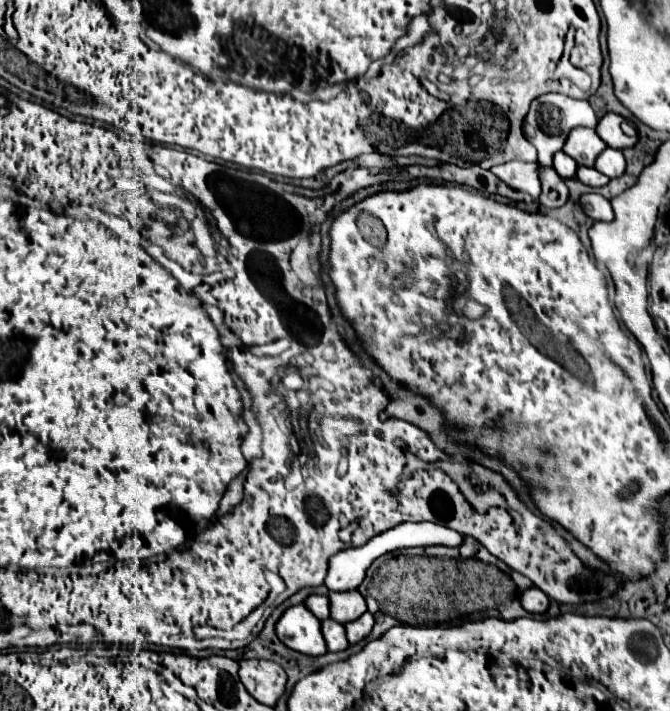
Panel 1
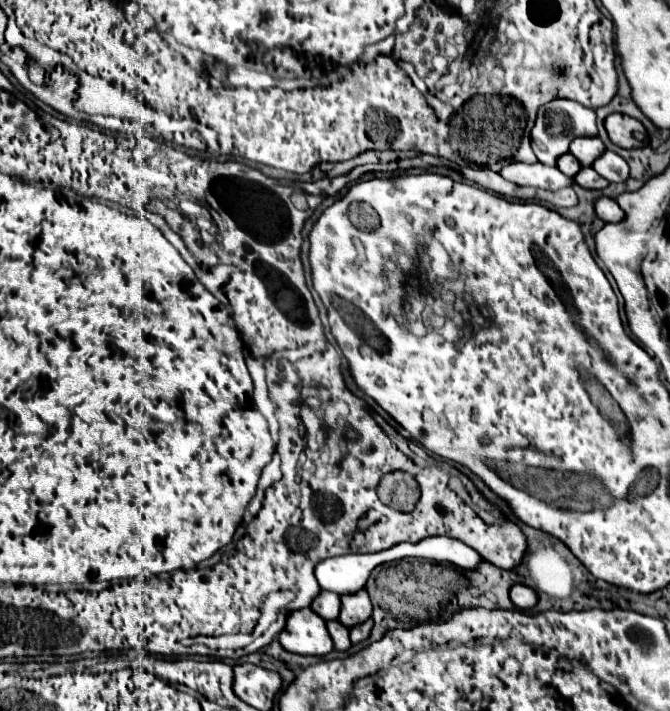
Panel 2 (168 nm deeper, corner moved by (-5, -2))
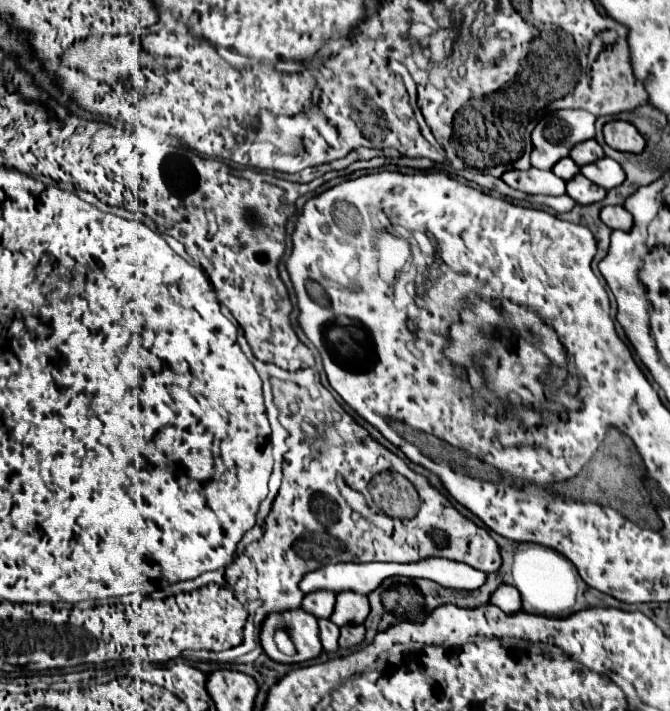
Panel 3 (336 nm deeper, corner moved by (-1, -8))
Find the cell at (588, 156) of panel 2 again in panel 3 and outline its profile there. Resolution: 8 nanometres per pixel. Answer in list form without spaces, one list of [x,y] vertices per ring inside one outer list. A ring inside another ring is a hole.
[[[588,139],[588,141],[578,143],[576,147],[572,147],[570,157],[574,159],[574,163],[576,163],[578,167],[582,167],[582,165],[594,163],[596,159],[602,159],[602,157],[604,157],[604,151],[602,151],[602,147],[600,147],[594,139]]]

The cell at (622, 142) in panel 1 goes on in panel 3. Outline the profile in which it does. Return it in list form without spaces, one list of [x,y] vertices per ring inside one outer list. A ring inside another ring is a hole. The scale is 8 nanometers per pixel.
[[[610,121],[604,125],[604,137],[606,143],[616,151],[628,151],[628,153],[642,153],[644,151],[644,139],[638,133],[638,129],[628,121]]]

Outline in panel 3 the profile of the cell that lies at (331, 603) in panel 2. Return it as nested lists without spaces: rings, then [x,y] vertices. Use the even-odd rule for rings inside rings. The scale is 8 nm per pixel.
[[[312,591],[312,593],[304,595],[302,609],[312,613],[318,619],[328,619],[332,615],[334,601],[336,601],[336,593],[332,593],[332,591]]]

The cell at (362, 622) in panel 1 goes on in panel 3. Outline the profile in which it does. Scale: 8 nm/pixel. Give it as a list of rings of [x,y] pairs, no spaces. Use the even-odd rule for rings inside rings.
[[[348,625],[340,629],[340,647],[354,647],[364,639],[364,625]]]

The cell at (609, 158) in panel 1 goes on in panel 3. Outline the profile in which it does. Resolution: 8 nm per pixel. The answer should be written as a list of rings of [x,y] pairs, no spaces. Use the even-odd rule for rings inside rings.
[[[604,157],[604,159],[598,159],[594,163],[584,165],[582,173],[584,173],[584,177],[588,177],[592,183],[604,187],[606,191],[622,185],[622,181],[624,181],[622,167],[610,157]]]

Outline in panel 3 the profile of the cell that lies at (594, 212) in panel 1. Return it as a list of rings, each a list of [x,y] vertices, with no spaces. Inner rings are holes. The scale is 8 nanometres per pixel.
[[[604,207],[600,217],[610,229],[622,229],[622,231],[632,229],[632,215],[624,207]]]

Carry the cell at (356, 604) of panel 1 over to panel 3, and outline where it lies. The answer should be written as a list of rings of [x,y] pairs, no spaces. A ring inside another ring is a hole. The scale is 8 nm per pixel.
[[[342,591],[336,595],[336,607],[332,613],[332,623],[338,627],[342,625],[360,625],[370,613],[370,603],[366,595],[352,593],[352,591]]]

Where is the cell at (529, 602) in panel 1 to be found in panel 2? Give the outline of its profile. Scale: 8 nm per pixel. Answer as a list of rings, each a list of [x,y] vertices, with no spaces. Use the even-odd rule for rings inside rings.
[[[514,585],[510,589],[510,599],[518,609],[532,609],[536,605],[536,601],[538,601],[534,589],[526,587],[526,585]]]

